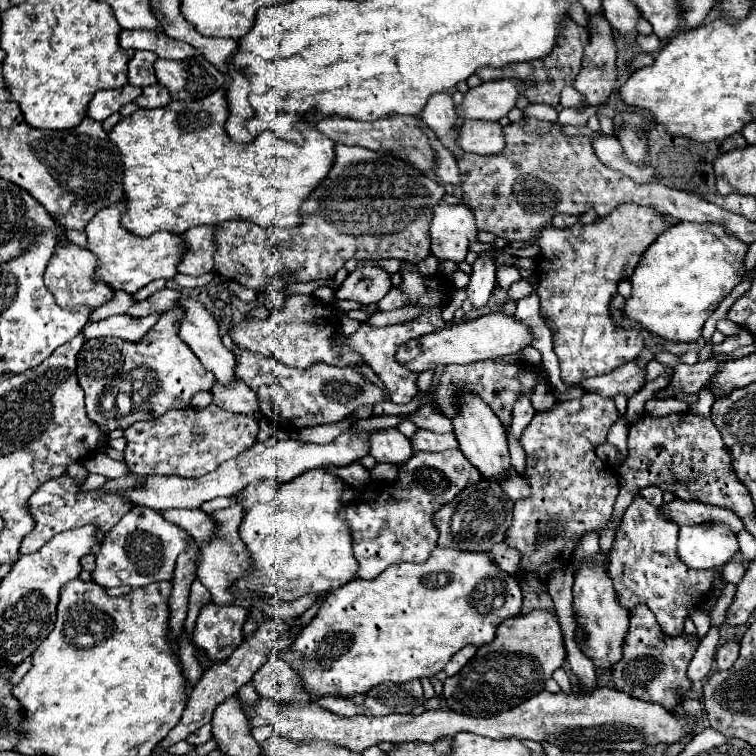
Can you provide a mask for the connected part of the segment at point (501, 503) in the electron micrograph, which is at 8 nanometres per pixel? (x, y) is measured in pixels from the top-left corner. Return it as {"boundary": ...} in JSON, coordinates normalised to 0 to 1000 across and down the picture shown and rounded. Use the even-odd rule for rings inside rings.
{"boundary":[[[636,635],[628,651],[610,651],[599,664],[589,667],[573,685],[581,701],[581,722],[615,730],[647,730],[652,720],[665,717],[668,701],[679,688],[679,664],[663,648],[660,638]]]}

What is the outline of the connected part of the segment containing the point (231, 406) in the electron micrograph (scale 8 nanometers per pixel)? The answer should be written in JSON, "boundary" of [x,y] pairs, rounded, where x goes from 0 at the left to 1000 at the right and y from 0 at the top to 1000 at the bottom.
{"boundary":[[[284,503],[282,513],[276,519],[282,524],[282,534],[292,537],[295,542],[313,545],[313,548],[337,548],[343,542],[340,524],[319,503],[306,505],[300,511],[295,511],[292,505]]]}

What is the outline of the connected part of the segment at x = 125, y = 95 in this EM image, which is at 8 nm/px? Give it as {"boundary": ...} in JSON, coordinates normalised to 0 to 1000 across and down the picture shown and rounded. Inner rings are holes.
{"boundary":[[[173,111],[163,114],[160,119],[134,119],[118,135],[118,140],[115,140],[115,156],[136,161],[142,153],[147,153],[149,148],[155,148],[163,138],[176,135],[184,124],[187,124],[187,116],[179,116]]]}

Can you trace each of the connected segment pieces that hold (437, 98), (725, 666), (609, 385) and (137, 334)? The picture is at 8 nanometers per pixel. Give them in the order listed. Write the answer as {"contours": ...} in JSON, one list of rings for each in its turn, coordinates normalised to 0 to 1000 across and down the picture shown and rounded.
{"contours":[[[[573,124],[567,130],[567,135],[562,138],[557,156],[565,161],[565,167],[581,180],[581,185],[602,204],[602,209],[607,209],[612,201],[607,193],[602,193],[602,183],[604,183],[604,172],[599,172],[599,161],[604,159],[602,153],[602,138],[597,124]]],[[[964,847],[962,852],[956,852],[948,860],[948,868],[946,868],[948,884],[951,886],[964,886],[970,881],[970,876],[975,873],[975,868],[978,868],[978,852],[972,847]]],[[[829,479],[806,495],[776,500],[774,505],[769,505],[769,513],[774,519],[787,519],[806,526],[816,521],[835,526],[840,519],[845,519],[853,511],[853,497],[856,492],[851,484],[845,484],[843,479]]],[[[213,413],[197,415],[192,421],[171,421],[165,415],[144,418],[134,426],[115,429],[110,442],[112,442],[112,450],[131,447],[131,444],[155,444],[155,447],[163,447],[163,450],[171,450],[171,452],[181,452],[205,431],[205,426],[210,421],[213,421]]]]}

